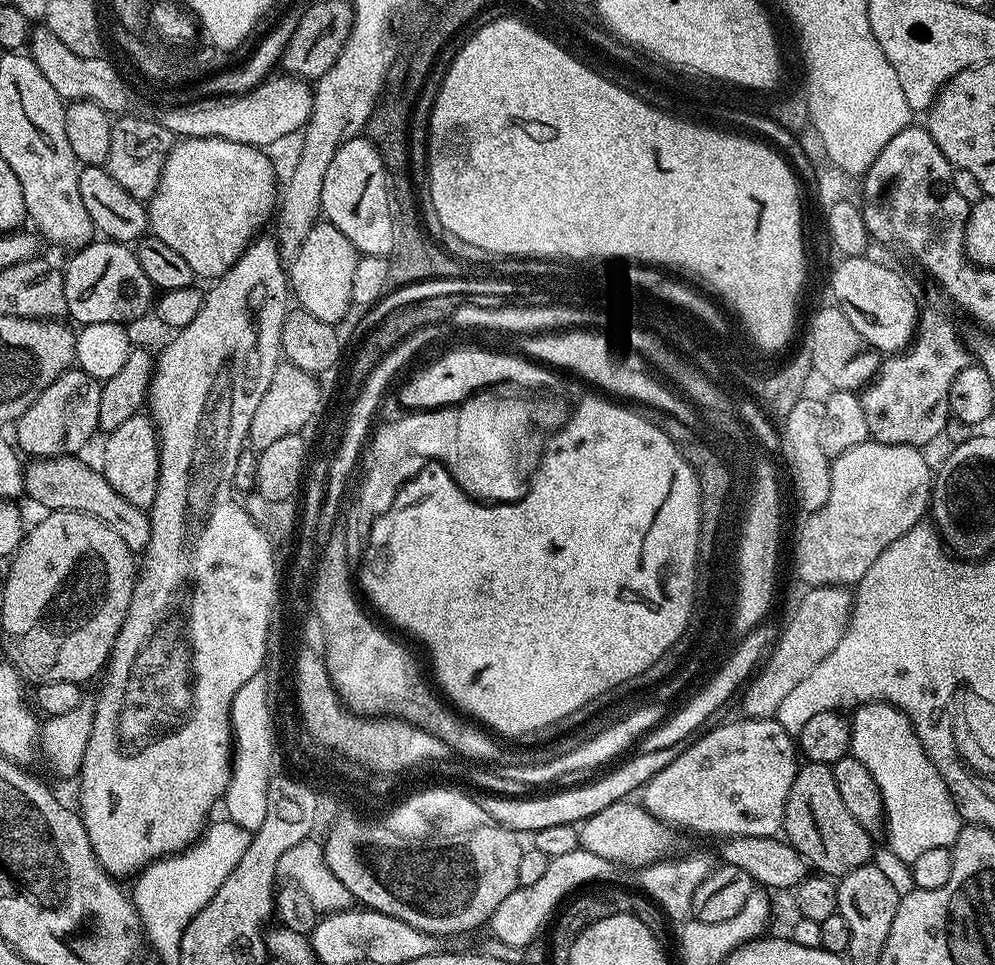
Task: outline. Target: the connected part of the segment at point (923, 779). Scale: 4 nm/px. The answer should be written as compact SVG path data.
M877 702L861 704L855 709L850 716L850 752L870 770L881 790L888 848L904 863L904 866L911 866L916 858L921 857L929 849L938 847L951 849L962 827L960 811L942 774L938 774L934 762L930 762L910 718L901 708Z

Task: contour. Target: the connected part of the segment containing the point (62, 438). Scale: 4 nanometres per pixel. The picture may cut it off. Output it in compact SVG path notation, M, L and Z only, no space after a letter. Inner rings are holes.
M69 370L46 390L15 421L15 443L19 451L28 458L45 460L51 456L76 456L88 444L92 435L97 435L98 402L100 401L101 381L81 370ZM28 455L28 456L27 456Z

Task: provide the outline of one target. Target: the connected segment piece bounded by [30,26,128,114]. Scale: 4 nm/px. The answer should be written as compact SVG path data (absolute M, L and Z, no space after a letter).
M47 26L39 27L33 27L30 32L30 55L38 70L42 70L46 82L50 82L50 86L58 90L58 94L65 102L89 100L102 106L109 114L120 114L127 109L124 108L128 104L128 92L124 89L126 80L120 76L111 59L104 60L103 55L82 58L74 54L70 46L65 46Z

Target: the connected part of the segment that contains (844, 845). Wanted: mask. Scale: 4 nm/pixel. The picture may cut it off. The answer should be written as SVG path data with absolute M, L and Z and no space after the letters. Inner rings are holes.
M804 762L796 769L794 786L786 802L783 835L817 873L839 878L873 859L874 836L850 814L838 792L831 767Z

